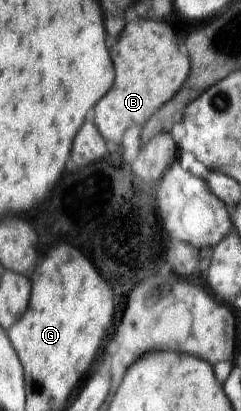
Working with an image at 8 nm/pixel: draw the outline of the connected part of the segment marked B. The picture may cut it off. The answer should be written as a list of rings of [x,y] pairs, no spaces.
[[[136,20],[125,24],[120,39],[112,45],[116,59],[116,85],[112,95],[96,103],[94,123],[105,141],[120,145],[122,133],[130,125],[146,123],[184,85],[190,73],[190,60],[178,51],[176,35],[165,21]]]

